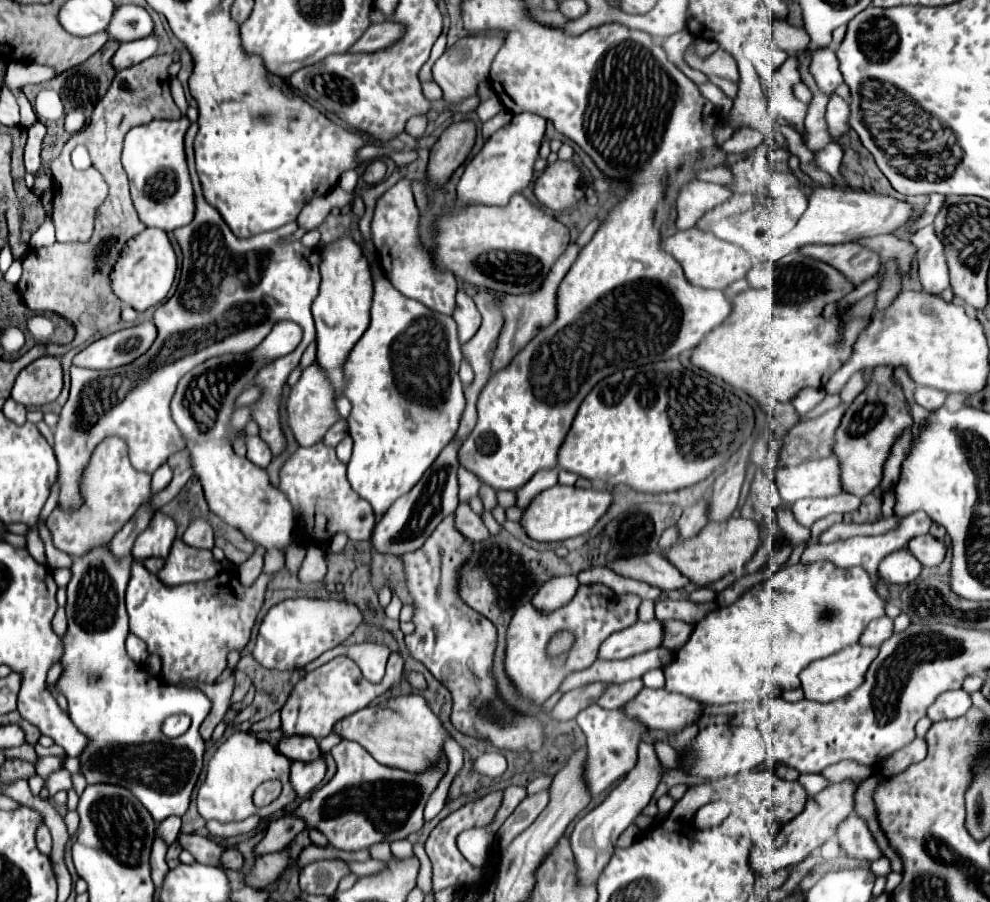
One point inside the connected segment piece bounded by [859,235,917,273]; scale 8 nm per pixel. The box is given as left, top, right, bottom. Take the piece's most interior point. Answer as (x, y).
(888, 246)

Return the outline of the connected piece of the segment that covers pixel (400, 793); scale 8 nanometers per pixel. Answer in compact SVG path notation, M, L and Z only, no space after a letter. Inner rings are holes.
M347 739L335 745L331 755L337 761L335 777L311 793L297 807L295 815L303 817L309 827L317 827L329 839L329 845L343 851L359 851L381 841L393 843L419 831L423 827L423 807L447 769L447 757L441 757L431 773L413 775L391 769L379 765L359 743Z

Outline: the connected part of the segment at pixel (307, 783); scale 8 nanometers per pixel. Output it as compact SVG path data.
M293 761L291 763L291 787L295 791L297 797L305 797L309 795L325 777L325 761L311 761L311 763L303 763L303 761Z

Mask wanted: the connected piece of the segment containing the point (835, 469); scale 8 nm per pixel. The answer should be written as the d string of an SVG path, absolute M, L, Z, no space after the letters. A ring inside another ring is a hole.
M825 457L819 461L809 461L809 463L801 463L795 467L779 467L775 473L775 485L779 491L779 497L783 503L795 503L799 499L805 497L831 497L841 493L841 485L839 485L839 463L837 459Z

